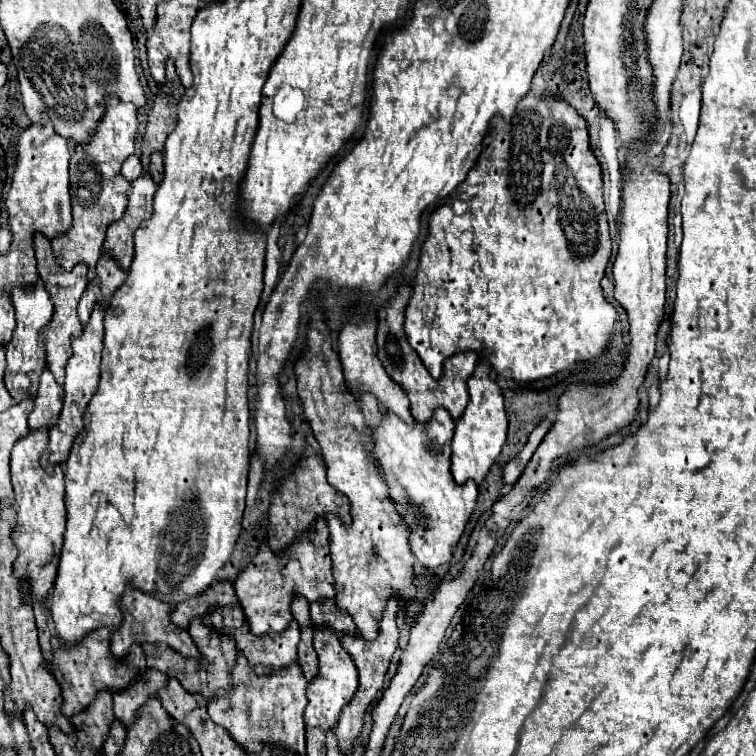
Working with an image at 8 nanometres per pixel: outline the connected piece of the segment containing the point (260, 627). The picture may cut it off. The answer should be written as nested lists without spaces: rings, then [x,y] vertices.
[[[319,518],[307,534],[303,534],[297,544],[289,546],[279,556],[271,552],[267,544],[261,546],[259,554],[253,558],[239,578],[235,580],[235,592],[239,604],[247,616],[253,634],[279,634],[291,622],[291,602],[295,596],[303,596],[309,602],[333,600],[335,598],[335,578],[331,574],[331,554],[329,554],[329,528],[325,518]]]

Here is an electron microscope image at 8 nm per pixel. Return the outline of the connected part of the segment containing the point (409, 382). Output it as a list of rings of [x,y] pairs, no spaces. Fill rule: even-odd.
[[[407,284],[403,288],[399,288],[397,296],[389,302],[389,306],[385,306],[379,312],[379,326],[377,326],[377,356],[385,368],[385,372],[405,390],[405,394],[409,396],[411,402],[411,414],[417,422],[425,424],[431,420],[435,408],[443,406],[453,420],[459,420],[463,416],[463,410],[469,402],[469,390],[467,390],[467,380],[469,376],[475,372],[479,356],[475,356],[473,352],[465,352],[459,354],[455,358],[449,358],[443,364],[443,380],[435,380],[431,378],[431,374],[427,372],[427,368],[423,366],[423,362],[419,360],[417,352],[409,346],[407,336],[405,336],[405,328],[403,328],[403,318],[405,318],[405,306],[409,302],[409,288]]]

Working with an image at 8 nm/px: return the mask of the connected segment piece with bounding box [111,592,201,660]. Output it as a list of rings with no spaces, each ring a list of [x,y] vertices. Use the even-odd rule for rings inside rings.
[[[127,592],[127,596],[123,598],[123,612],[127,612],[127,620],[123,620],[123,628],[119,632],[113,632],[111,636],[111,650],[115,658],[125,658],[131,652],[133,644],[157,644],[157,642],[165,642],[169,648],[173,648],[175,652],[179,652],[185,658],[193,658],[199,660],[199,650],[195,646],[195,642],[191,640],[189,632],[183,628],[177,628],[169,614],[171,614],[171,606],[163,604],[161,600],[155,600],[153,596],[143,596],[143,592]]]

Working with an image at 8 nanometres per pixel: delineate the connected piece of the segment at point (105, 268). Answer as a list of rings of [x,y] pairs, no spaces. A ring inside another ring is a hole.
[[[103,252],[101,260],[97,262],[97,276],[89,282],[79,302],[79,318],[83,324],[87,324],[95,302],[107,304],[113,292],[119,288],[119,284],[123,284],[125,278],[127,278],[127,272],[119,266],[119,262],[109,252]]]

